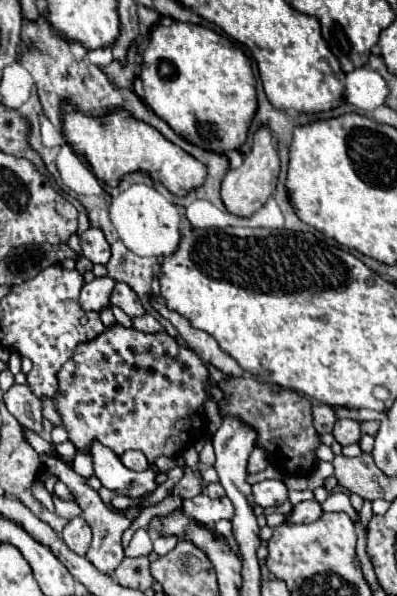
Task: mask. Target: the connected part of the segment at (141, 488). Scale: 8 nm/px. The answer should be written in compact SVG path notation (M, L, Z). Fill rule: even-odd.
M94 442L90 448L92 460L94 460L94 474L100 478L102 486L120 494L128 496L132 500L148 498L158 488L156 476L158 472L152 468L146 468L142 472L130 470L122 464L122 460L100 442Z

